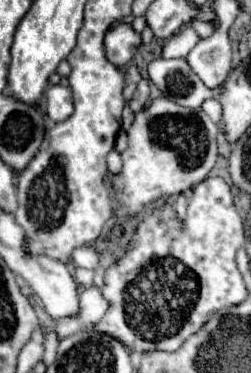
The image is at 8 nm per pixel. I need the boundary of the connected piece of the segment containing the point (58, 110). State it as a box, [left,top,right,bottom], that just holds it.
[45,86,73,122]

